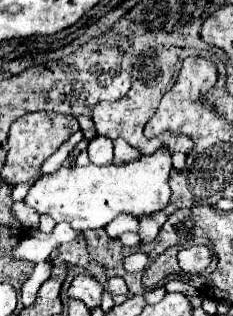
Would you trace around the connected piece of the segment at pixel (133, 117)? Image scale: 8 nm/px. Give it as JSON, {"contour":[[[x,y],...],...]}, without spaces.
{"contour":[[[158,46],[148,50],[132,68],[132,86],[128,94],[116,102],[100,102],[92,108],[92,120],[96,124],[98,136],[106,136],[110,140],[124,138],[130,146],[138,148],[142,154],[150,154],[152,150],[160,148],[164,142],[160,136],[146,140],[144,138],[144,126],[152,118],[162,100],[162,94],[166,94],[172,84],[176,82],[176,74],[180,74],[182,60],[188,56],[206,56],[212,58],[208,50],[196,50],[196,48],[178,48],[178,46]]]}

